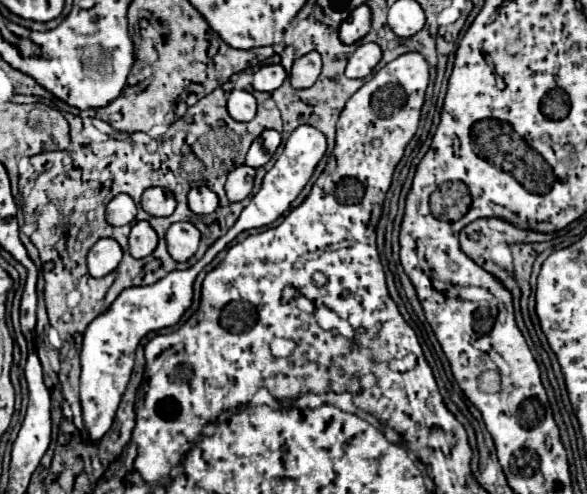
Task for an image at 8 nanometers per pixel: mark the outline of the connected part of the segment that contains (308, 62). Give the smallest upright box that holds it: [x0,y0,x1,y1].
[290,52,320,88]

